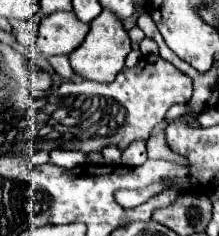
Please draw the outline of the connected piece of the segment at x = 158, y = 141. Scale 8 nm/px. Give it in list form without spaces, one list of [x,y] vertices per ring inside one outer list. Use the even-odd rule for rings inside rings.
[[[154,132],[150,136],[146,148],[148,148],[148,158],[164,158],[164,160],[172,160],[172,162],[178,162],[178,164],[186,162],[182,156],[176,156],[174,152],[170,152],[164,132]]]

